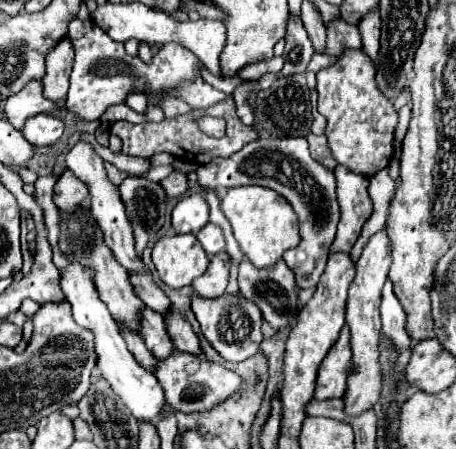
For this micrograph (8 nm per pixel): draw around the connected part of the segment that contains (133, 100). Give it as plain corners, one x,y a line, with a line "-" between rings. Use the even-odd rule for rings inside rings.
131,93
127,98
126,105
138,113
145,113
147,107
147,99
142,93

